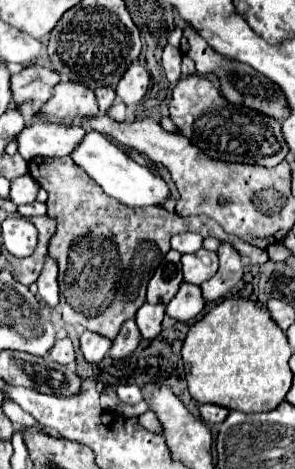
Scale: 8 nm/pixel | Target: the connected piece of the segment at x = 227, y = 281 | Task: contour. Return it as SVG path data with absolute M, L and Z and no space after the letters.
M222 243L216 253L220 259L220 269L210 281L200 285L202 297L206 303L214 303L214 301L226 297L242 281L242 263L240 263L238 251L234 251L232 245Z

